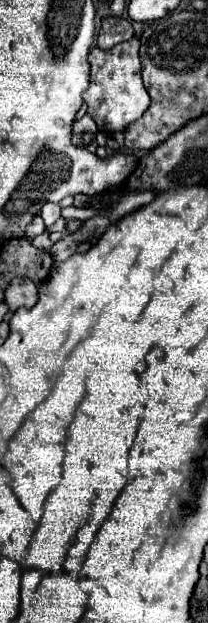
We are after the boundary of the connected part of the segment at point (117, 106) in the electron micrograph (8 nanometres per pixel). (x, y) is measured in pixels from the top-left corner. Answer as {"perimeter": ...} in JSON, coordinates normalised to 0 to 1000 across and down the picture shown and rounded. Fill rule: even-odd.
{"perimeter":[[[639,59],[611,69],[572,69],[524,82],[447,75],[428,85],[428,104],[438,104],[438,130],[418,146],[399,149],[399,159],[428,169],[418,181],[466,194],[476,210],[514,217],[601,210],[601,204],[688,188],[688,181],[716,172],[716,149],[678,133],[668,63]]]}

